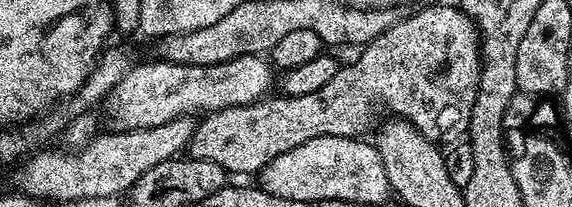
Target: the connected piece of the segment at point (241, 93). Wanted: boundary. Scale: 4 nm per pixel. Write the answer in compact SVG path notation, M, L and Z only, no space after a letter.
M242 56L209 66L171 64L160 59L154 63L136 63L131 72L113 86L109 95L112 129L152 128L173 118L216 112L222 108L240 108L242 104L254 104L264 99L272 91L273 68L263 56Z

